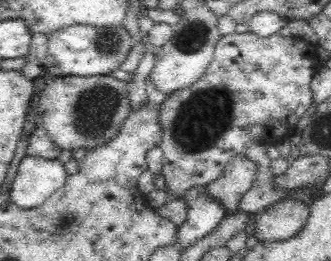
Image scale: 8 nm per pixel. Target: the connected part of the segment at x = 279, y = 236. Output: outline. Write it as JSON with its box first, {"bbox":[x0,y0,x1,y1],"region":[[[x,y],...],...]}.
{"bbox":[255,201,309,241],"region":[[[299,201],[272,204],[257,215],[255,235],[259,241],[284,241],[302,229],[309,213],[305,204]]]}

